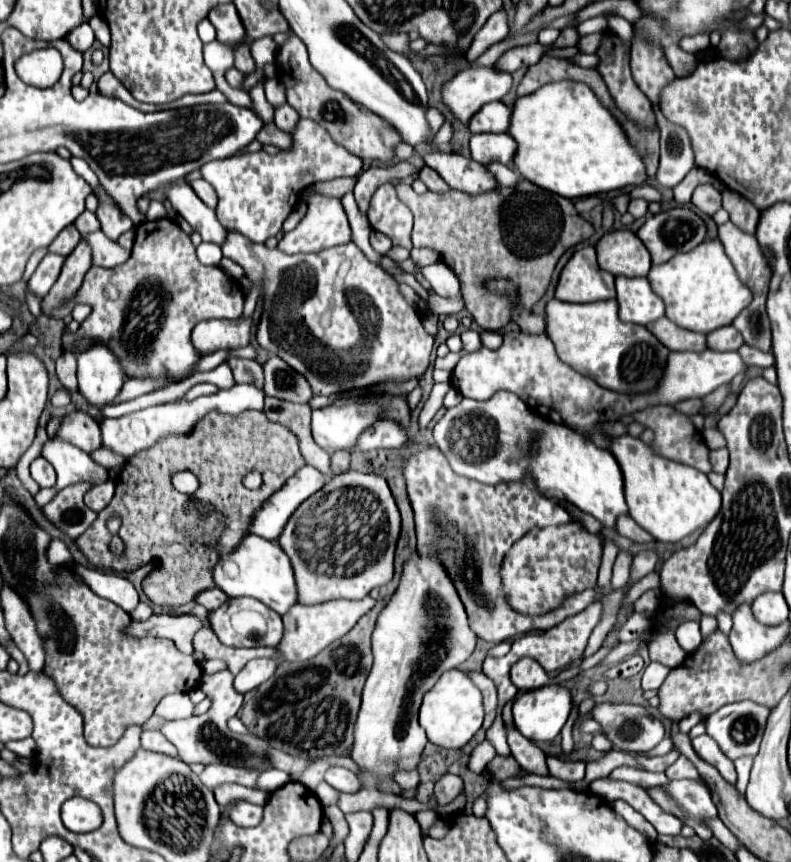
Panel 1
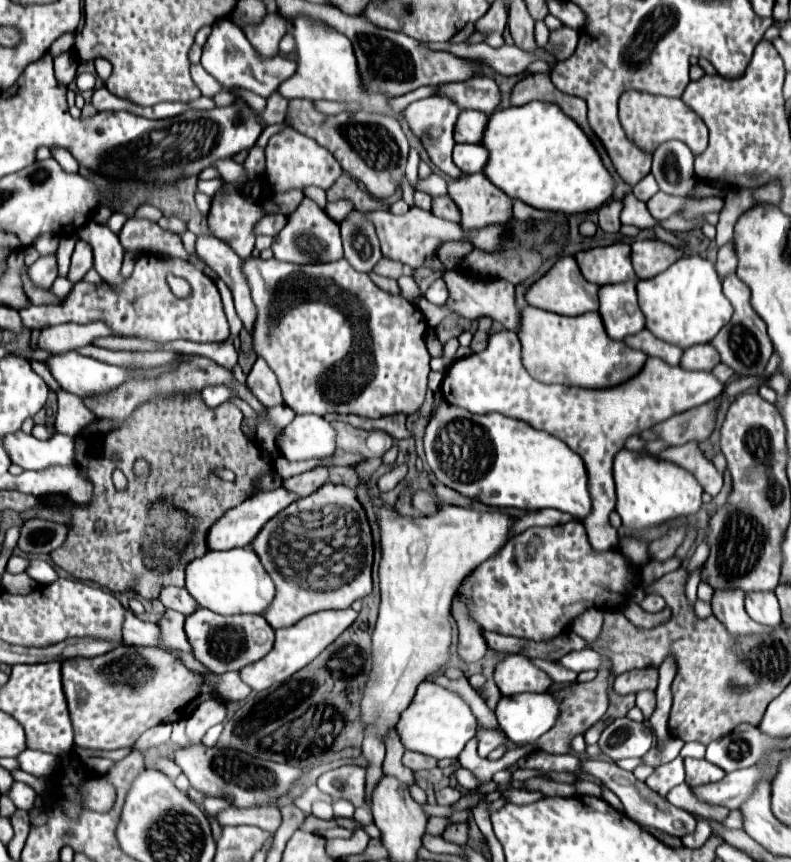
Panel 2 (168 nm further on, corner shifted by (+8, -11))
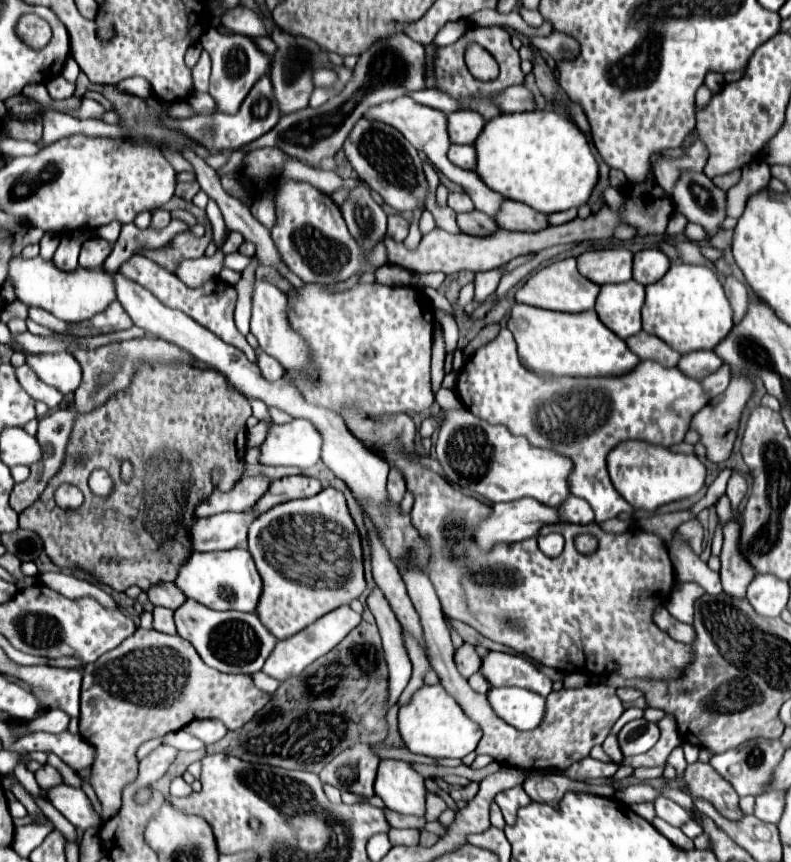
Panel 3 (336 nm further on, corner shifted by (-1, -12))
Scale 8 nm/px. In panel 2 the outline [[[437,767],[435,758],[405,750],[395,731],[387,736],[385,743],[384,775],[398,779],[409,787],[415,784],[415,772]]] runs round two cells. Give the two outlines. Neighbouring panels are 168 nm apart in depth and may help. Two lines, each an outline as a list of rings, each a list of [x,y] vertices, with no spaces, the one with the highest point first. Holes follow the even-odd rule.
[[[395,731],[387,736],[385,743],[385,759],[383,762],[384,775],[398,779],[409,787],[415,784],[415,773],[402,764],[404,745]]]
[[[410,750],[404,751],[404,754],[402,755],[402,764],[406,766],[406,768],[409,768],[409,770],[412,770],[413,773],[422,769],[432,769],[437,767],[435,758]]]

